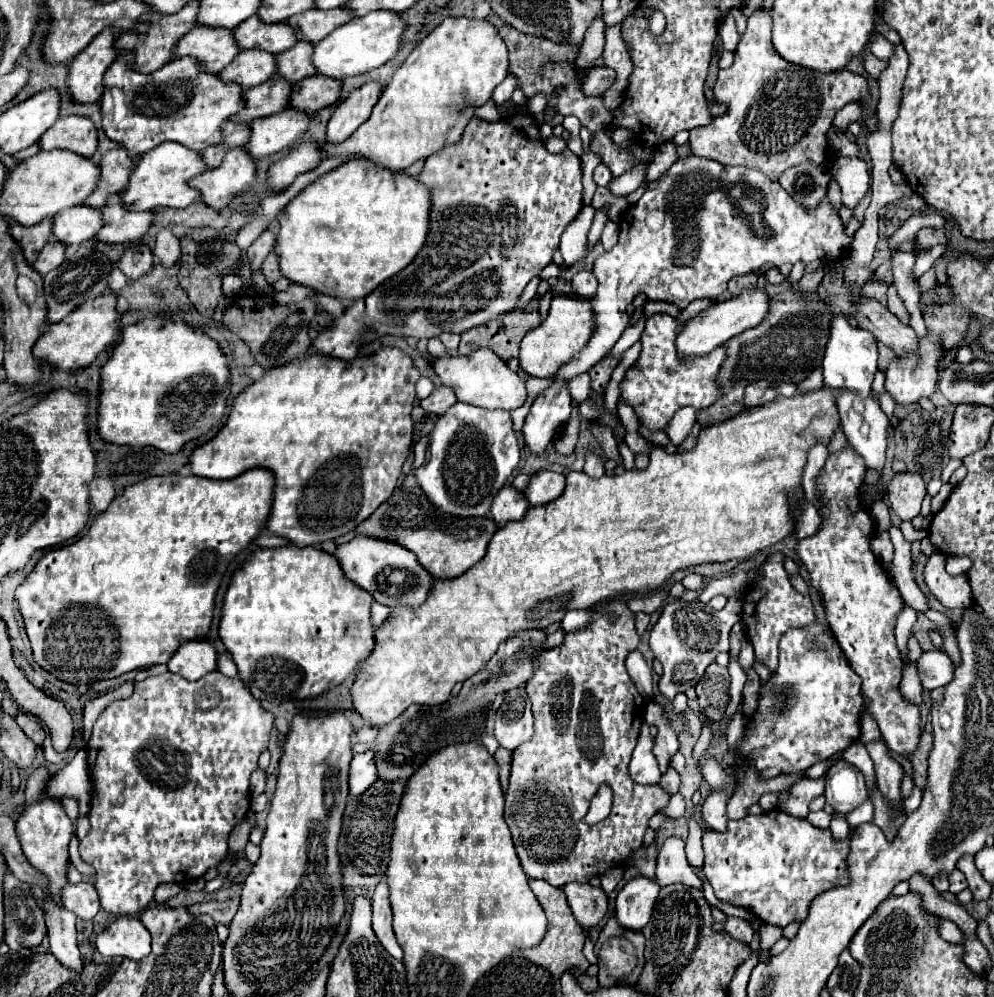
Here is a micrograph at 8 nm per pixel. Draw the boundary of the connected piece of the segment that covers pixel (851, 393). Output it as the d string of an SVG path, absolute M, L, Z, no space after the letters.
M837 314L831 322L831 340L823 358L823 384L837 390L837 410L843 424L843 432L849 444L865 458L867 468L883 470L887 448L887 426L891 418L881 410L879 400L873 396L871 382L877 372L877 340L869 330L849 326L843 314Z

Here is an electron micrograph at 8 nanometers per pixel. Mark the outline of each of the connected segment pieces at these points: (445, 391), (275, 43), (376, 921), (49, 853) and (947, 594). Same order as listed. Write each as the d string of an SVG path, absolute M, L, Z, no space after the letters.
M437 386L427 398L423 398L419 402L419 406L427 412L427 414L443 414L447 412L447 408L451 408L451 404L455 404L457 398L451 392L451 388L447 386Z
M257 16L243 20L233 30L233 40L239 50L265 50L271 54L285 52L295 46L295 30L283 22L279 24L263 24Z
M385 882L377 884L373 892L373 930L383 944L383 948L397 960L403 960L403 950L395 938L393 932L393 914L391 914L391 904L389 904L389 888Z
M35 768L27 780L27 790L25 790L25 796L27 800L31 802L25 812L19 816L17 820L17 838L19 838L19 844L21 844L21 850L27 858L27 862L39 870L41 874L47 876L49 884L47 888L41 888L41 886L31 886L31 894L33 898L37 900L37 904L43 908L43 898L49 894L55 904L61 906L61 890L63 886L67 884L67 872L69 872L69 840L73 836L73 824L69 820L69 816L63 812L63 806L55 800L55 798L45 798L41 802L37 802L37 796L41 796L41 790L47 786L49 782L49 774L45 768Z
M941 552L929 556L923 576L929 592L945 608L967 608L973 602L967 576L949 576L945 572L945 556Z

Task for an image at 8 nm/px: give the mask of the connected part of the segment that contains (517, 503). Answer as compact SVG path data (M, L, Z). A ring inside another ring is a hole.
M503 486L499 490L499 496L495 496L491 508L489 508L489 514L487 518L491 516L491 520L497 524L497 526L503 526L507 522L513 522L513 520L521 520L527 512L529 504L523 496L523 492L515 490L513 486Z

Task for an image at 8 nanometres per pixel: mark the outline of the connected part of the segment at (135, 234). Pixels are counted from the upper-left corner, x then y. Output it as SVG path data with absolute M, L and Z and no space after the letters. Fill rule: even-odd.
M111 194L107 204L101 208L103 228L97 232L95 240L103 244L119 244L119 242L137 242L149 230L155 212L127 212L123 204L119 204L119 194Z

